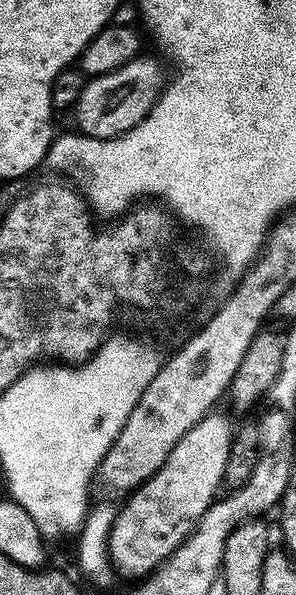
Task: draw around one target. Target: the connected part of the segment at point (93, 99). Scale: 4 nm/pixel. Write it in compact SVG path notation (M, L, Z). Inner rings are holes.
M142 54L136 60L127 62L127 66L119 66L119 70L86 79L85 88L75 105L77 128L81 131L78 133L90 140L113 140L139 126L139 122L143 122L143 118L147 118L155 106L161 96L161 89L167 83L166 69L164 72L161 69L162 61L157 60Z

